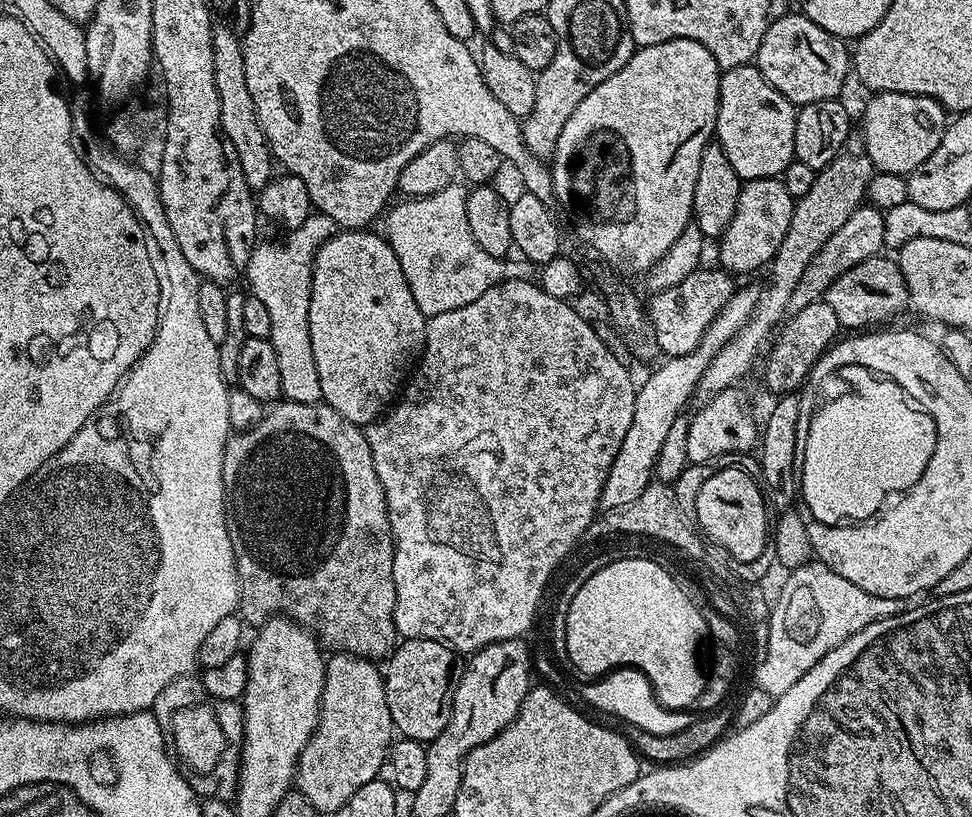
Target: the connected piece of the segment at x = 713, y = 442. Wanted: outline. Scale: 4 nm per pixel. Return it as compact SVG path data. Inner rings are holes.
M739 387L722 390L717 396L707 397L703 401L705 404L696 413L691 413L686 436L686 454L688 455L689 464L712 464L722 454L751 453L757 447L758 422L756 426L756 416L752 413L751 406L748 405L747 394L740 391Z

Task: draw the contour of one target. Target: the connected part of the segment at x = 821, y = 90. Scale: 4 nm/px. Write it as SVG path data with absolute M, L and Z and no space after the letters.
M789 14L778 18L778 22L766 30L754 67L792 104L803 106L819 100L834 100L841 95L839 92L848 76L850 80L850 48L845 41L822 30L822 26L810 22L810 18Z

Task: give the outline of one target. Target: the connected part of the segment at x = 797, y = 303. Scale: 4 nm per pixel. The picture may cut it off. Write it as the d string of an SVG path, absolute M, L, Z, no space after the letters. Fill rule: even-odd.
M871 206L856 208L854 214L846 218L844 225L826 241L826 246L822 246L822 250L810 258L810 266L806 266L802 278L798 278L798 286L794 286L794 294L790 294L787 311L793 314L814 302L824 300L832 283L846 274L846 270L854 270L858 262L866 262L866 258L881 255L885 247L883 226L884 212L881 209Z

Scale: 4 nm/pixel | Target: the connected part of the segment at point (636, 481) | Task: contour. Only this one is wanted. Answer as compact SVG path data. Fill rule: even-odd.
M737 287L733 292L730 302L722 306L722 310L710 322L706 334L702 334L702 342L690 354L681 356L669 356L648 376L645 384L641 383L636 389L634 398L634 418L630 422L630 430L626 430L626 438L622 438L622 446L618 446L618 458L614 458L614 466L610 466L610 474L604 483L604 489L600 495L600 508L604 512L616 511L620 507L630 506L646 490L646 486L653 483L656 474L656 463L658 454L662 450L662 442L666 442L666 433L670 431L670 426L685 411L688 399L692 396L692 391L697 391L702 374L706 366L746 326L746 322L754 314L754 308L760 297L761 289Z

